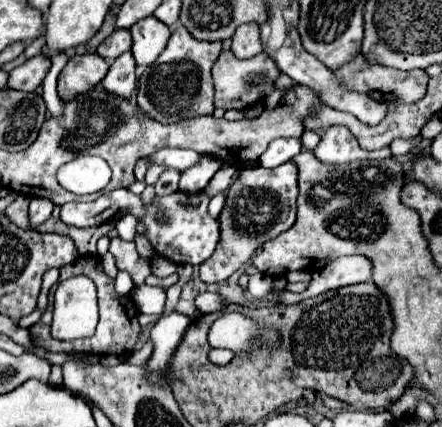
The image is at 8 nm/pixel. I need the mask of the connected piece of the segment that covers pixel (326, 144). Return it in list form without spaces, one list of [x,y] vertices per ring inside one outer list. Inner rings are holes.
[[[332,125],[328,127],[326,135],[314,149],[314,155],[328,165],[346,165],[352,161],[362,161],[362,159],[378,159],[380,153],[370,153],[360,149],[358,141],[354,135],[348,131],[344,125]]]

